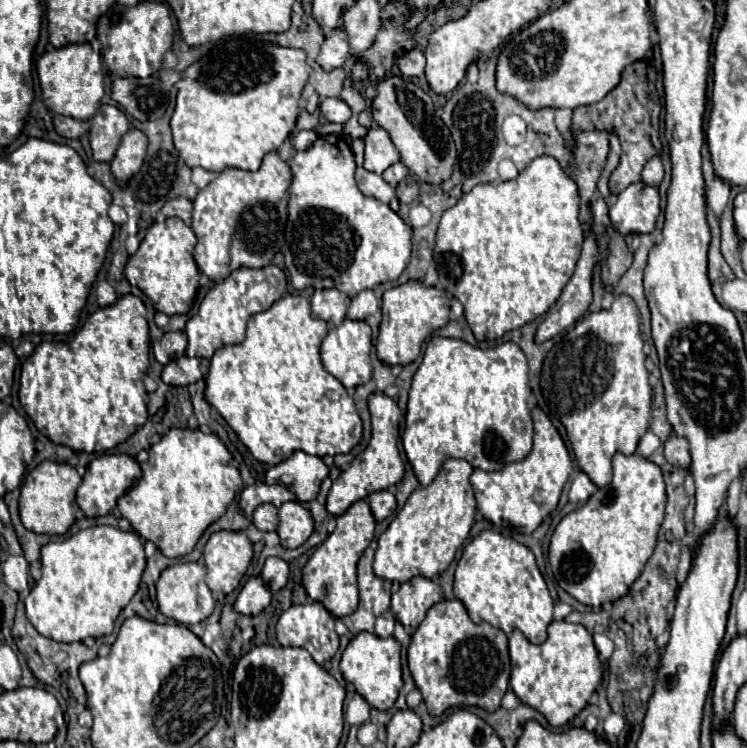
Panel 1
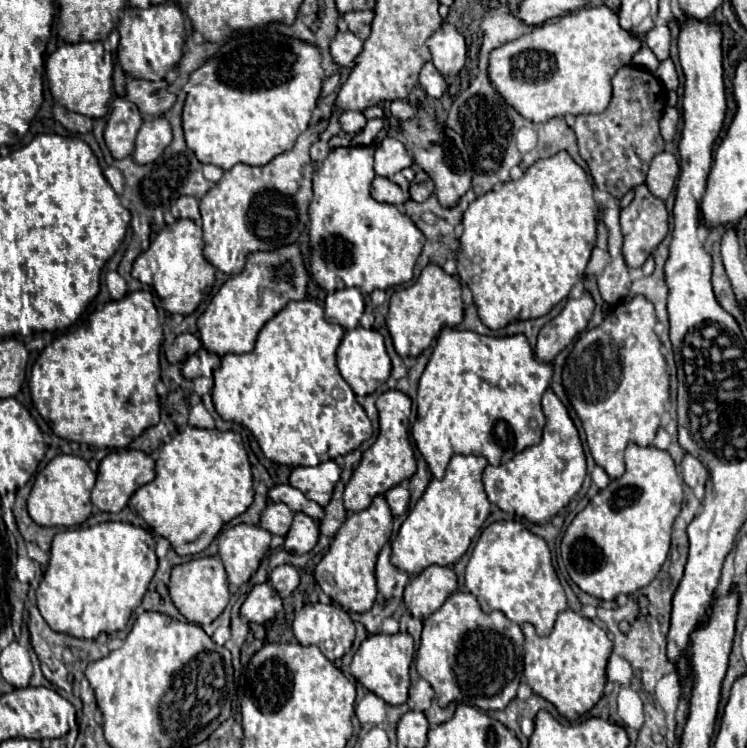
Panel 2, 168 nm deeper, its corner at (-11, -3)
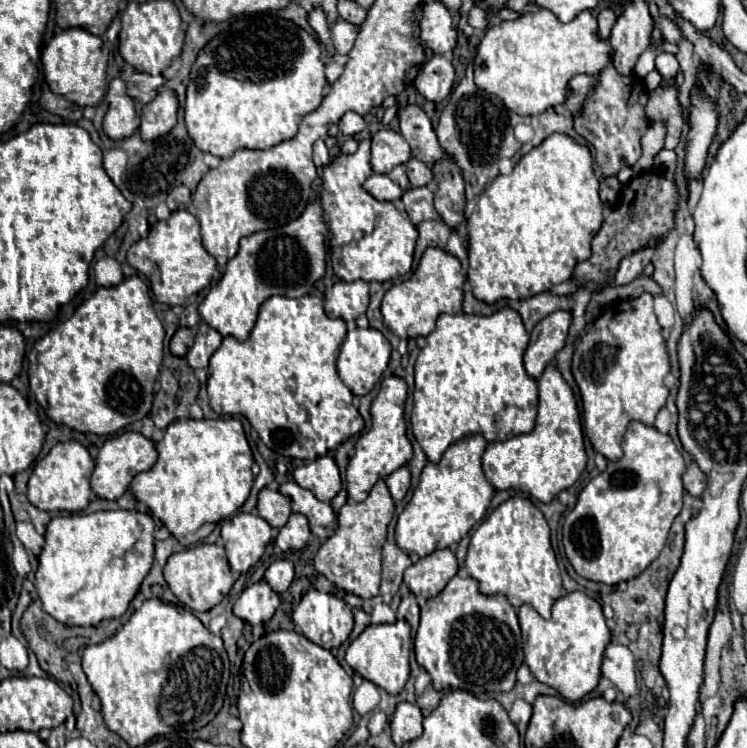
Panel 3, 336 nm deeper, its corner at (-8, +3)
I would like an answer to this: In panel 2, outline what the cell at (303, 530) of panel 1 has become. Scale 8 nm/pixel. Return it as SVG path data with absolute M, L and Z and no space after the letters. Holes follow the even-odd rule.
M294 514L294 522L290 532L286 534L286 544L284 548L292 554L306 554L310 552L320 536L320 526L314 518L310 518L308 514Z

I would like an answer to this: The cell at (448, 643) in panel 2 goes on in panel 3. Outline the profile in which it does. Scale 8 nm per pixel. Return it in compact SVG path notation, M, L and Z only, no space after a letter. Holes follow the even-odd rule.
M455 576L449 584L421 606L421 624L415 634L413 651L419 666L423 666L431 678L435 690L469 690L479 698L489 698L495 692L509 692L515 686L515 672L523 664L521 630L515 608L503 594L485 596L479 592L479 582L471 576Z

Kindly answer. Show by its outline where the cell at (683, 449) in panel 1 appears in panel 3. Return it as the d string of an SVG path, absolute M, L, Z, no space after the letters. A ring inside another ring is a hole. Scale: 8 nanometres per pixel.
M695 462L683 474L683 486L695 498L699 498L703 494L703 490L707 488L707 478L705 478L705 474L701 472L701 468Z

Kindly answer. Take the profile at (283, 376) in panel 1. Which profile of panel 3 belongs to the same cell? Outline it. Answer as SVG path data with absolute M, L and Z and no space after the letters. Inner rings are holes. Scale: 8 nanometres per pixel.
M317 296L267 298L259 308L257 324L249 338L239 342L233 336L225 336L217 352L211 356L207 380L207 392L211 400L209 406L217 414L245 416L265 446L283 456L315 460L315 456L335 450L341 442L363 430L363 418L351 404L353 394L337 374L337 356L345 334L345 322L341 322L341 318L329 318L323 310L323 302Z

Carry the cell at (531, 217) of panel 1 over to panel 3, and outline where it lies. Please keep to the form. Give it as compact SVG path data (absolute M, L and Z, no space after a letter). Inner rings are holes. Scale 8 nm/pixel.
M551 134L537 148L527 152L511 174L499 174L481 194L471 218L469 232L469 270L467 280L473 286L473 296L483 302L503 298L523 300L547 292L551 284L561 284L571 278L575 264L591 256L591 240L603 224L603 202L599 198L599 180L593 174L593 158L585 144L575 142L567 134Z

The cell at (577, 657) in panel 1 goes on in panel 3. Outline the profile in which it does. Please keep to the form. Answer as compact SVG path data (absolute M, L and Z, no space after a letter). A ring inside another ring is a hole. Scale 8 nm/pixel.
M569 592L553 604L549 620L541 618L533 606L523 604L517 612L523 630L523 654L533 676L555 688L565 700L585 698L601 678L601 658L611 640L601 604L585 592Z

